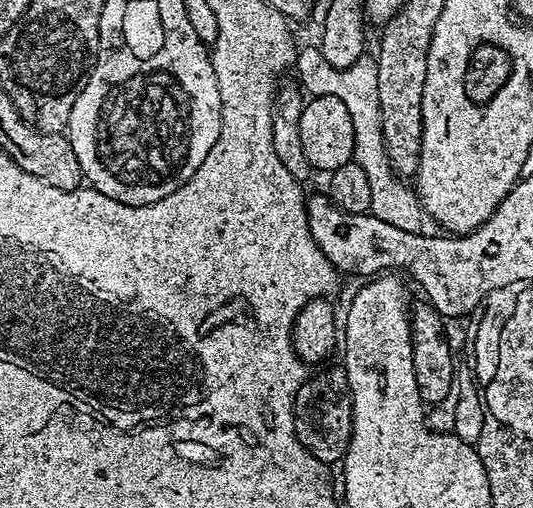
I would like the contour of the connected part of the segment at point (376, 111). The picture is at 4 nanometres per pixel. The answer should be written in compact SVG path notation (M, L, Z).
M311 44L300 47L296 53L295 72L302 89L312 97L317 95L336 96L345 104L353 122L354 156L352 161L360 164L368 177L369 188L372 190L372 199L368 213L371 213L385 224L392 224L402 231L420 233L425 215L419 202L418 194L402 179L392 172L388 153L385 152L384 136L380 126L380 104L377 95L377 68L372 57L359 58L349 68L333 68L325 56L321 55L318 45Z

